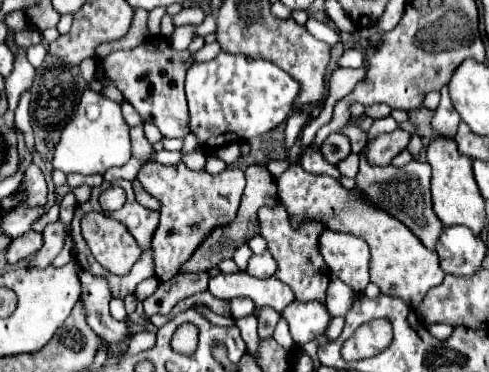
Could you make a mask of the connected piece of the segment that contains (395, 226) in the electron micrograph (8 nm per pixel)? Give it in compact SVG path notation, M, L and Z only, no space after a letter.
M290 164L290 168L276 180L280 202L290 210L294 224L306 216L318 218L326 222L336 232L348 232L358 238L364 238L370 246L370 280L380 288L382 294L402 298L410 308L416 308L426 292L438 286L444 280L444 272L438 264L436 250L426 248L418 238L396 218L390 218L384 210L374 210L374 206L366 206L360 200L356 190L342 188L330 176L316 176L306 172L298 164Z

